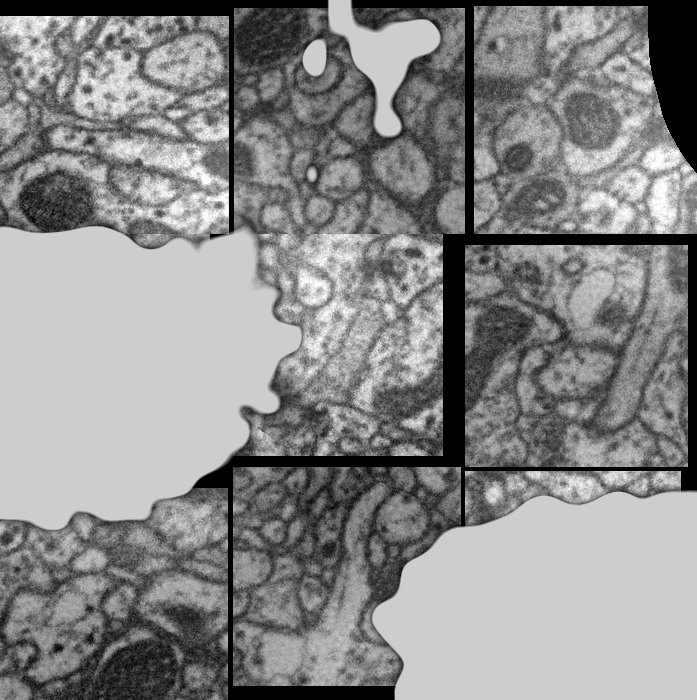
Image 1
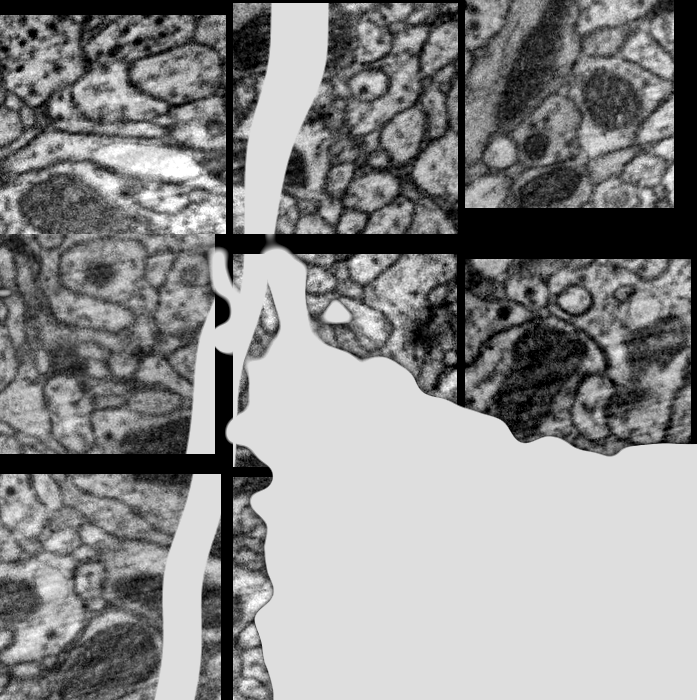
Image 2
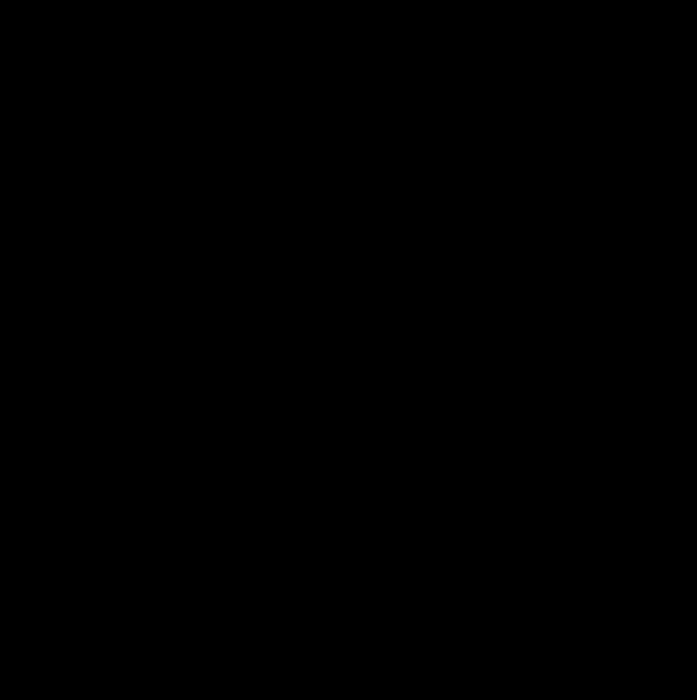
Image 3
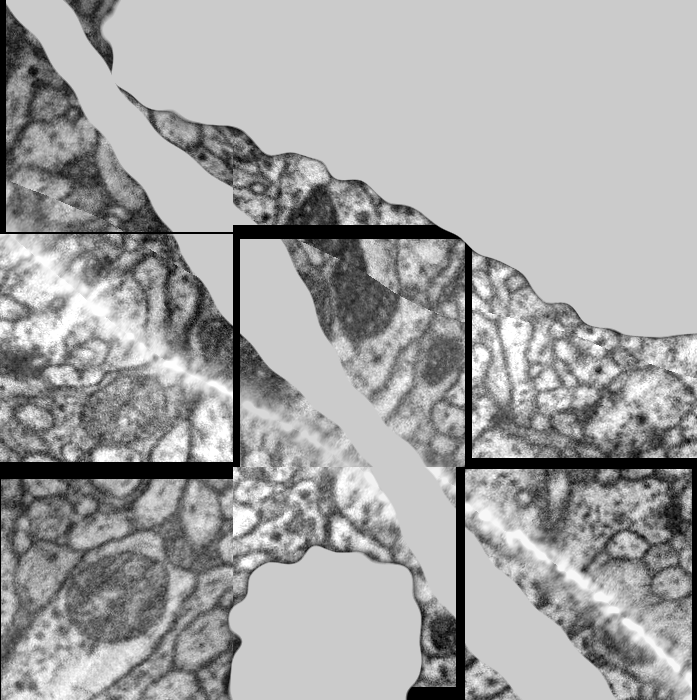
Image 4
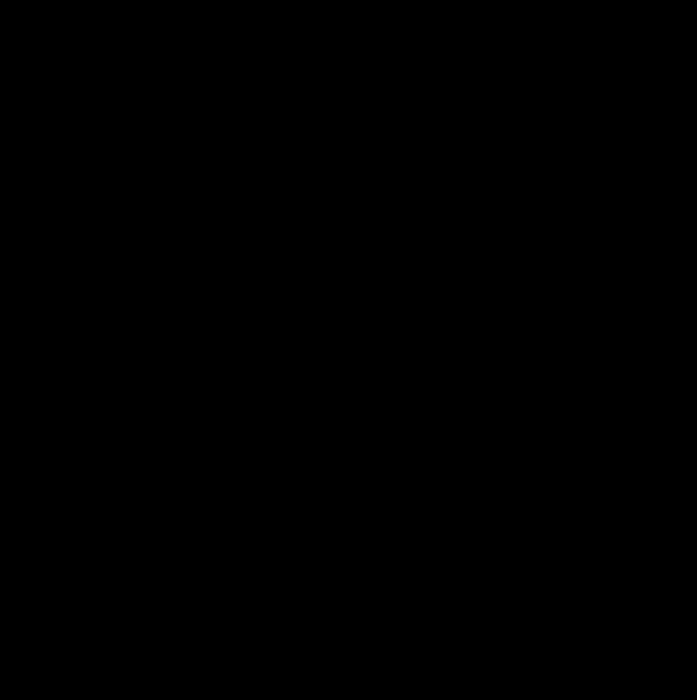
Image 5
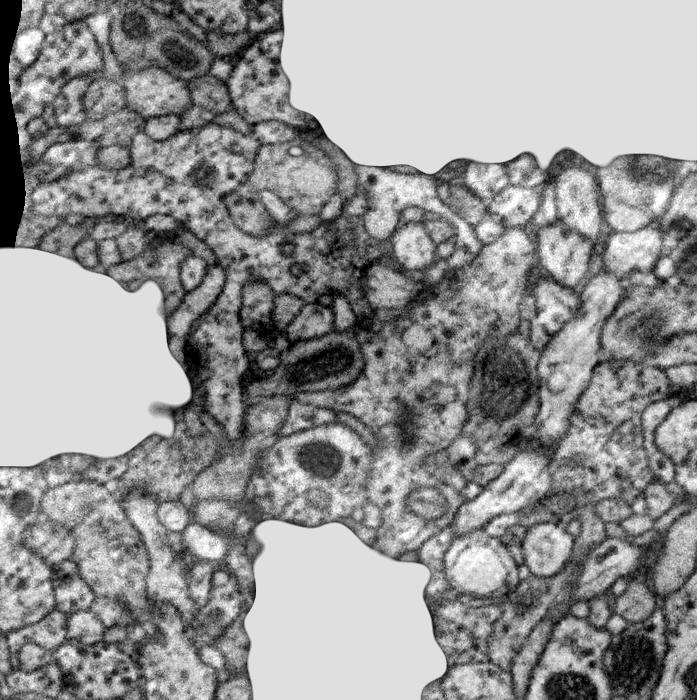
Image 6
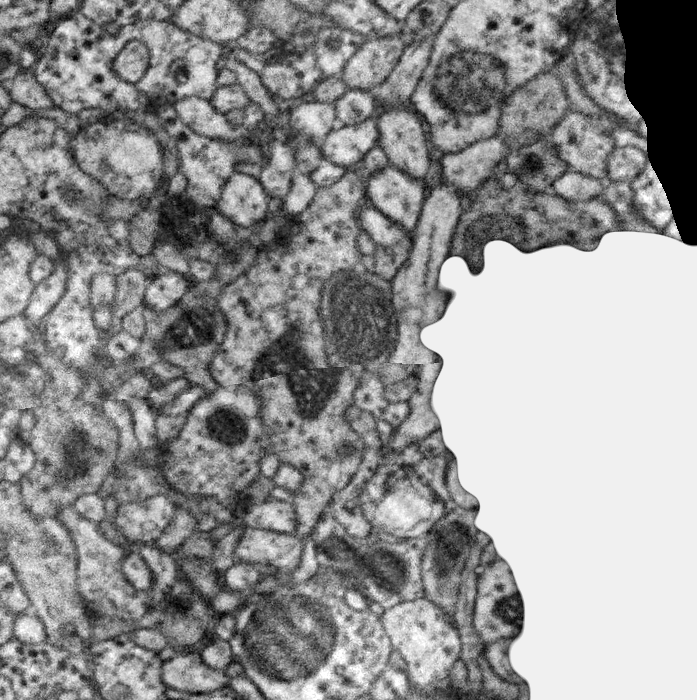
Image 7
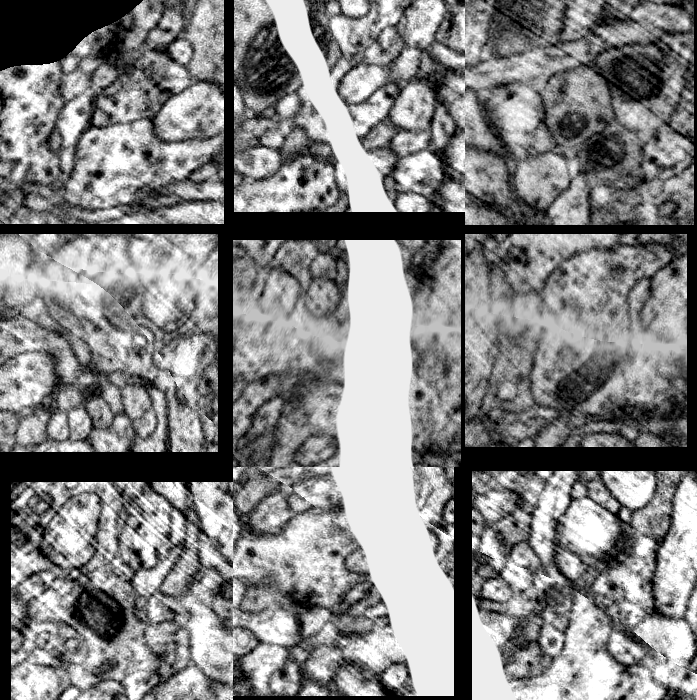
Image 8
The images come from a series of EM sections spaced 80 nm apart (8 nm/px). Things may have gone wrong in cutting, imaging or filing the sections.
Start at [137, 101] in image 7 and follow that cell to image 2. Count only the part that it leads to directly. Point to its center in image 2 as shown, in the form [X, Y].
[104, 94]

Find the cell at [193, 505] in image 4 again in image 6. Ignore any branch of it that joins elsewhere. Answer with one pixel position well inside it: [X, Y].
[578, 196]

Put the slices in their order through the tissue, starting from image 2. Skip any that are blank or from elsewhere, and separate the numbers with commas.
2, 1, 8, 6, 7, 4

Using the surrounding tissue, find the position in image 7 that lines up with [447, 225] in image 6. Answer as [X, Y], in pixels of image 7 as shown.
[277, 178]

